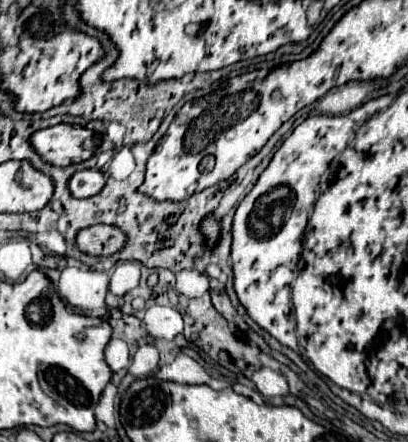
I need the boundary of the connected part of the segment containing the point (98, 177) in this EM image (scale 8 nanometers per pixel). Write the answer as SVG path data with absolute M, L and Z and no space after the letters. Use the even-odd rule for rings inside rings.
M83 169L77 171L71 179L69 179L69 189L73 193L73 197L91 197L97 195L103 187L105 187L105 175L99 169Z

